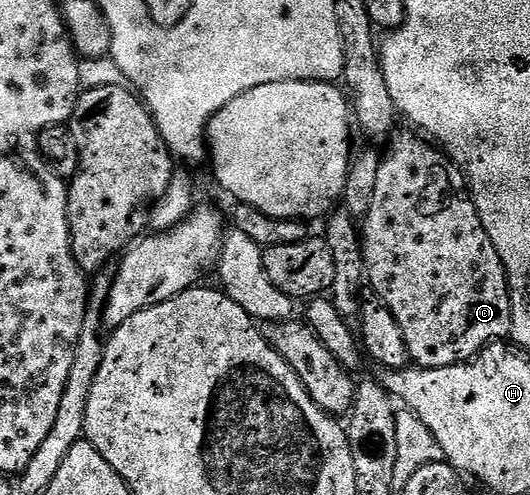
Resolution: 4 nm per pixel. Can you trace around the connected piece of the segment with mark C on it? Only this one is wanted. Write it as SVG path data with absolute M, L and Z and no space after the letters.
M420 137L413 138L409 142L409 154L397 150L394 154L385 154L381 160L381 166L377 170L375 180L375 200L371 200L369 211L363 219L363 237L361 239L362 256L365 260L365 271L368 285L371 284L372 293L378 294L391 308L391 316L403 328L403 340L407 340L407 352L410 359L418 367L432 368L434 366L454 366L460 362L468 362L474 358L484 346L490 346L493 342L508 339L513 333L513 309L509 299L509 278L505 275L503 264L499 260L499 252L495 244L491 244L491 236L483 228L483 220L477 211L477 203L469 188L469 180L465 173L456 166L444 150L434 149L432 145L424 146Z

